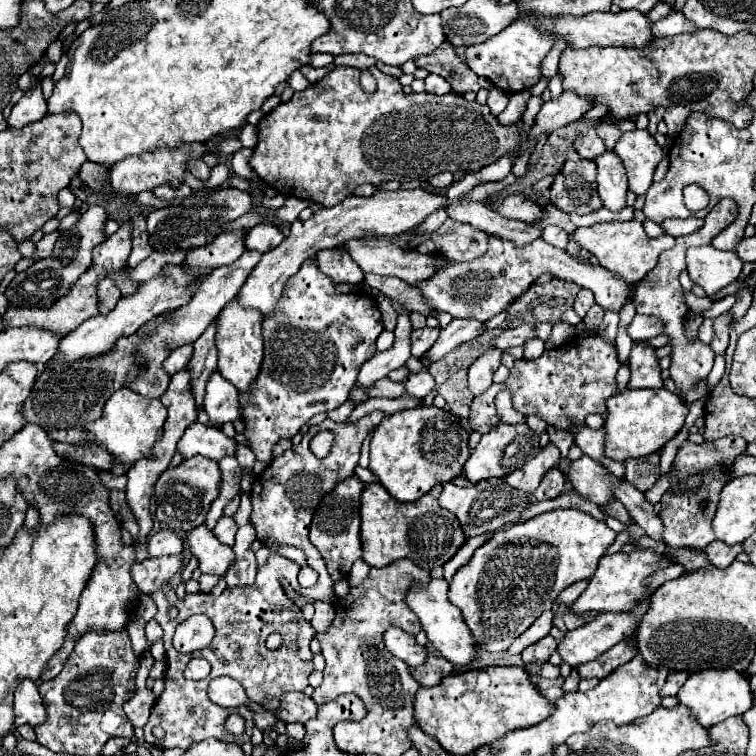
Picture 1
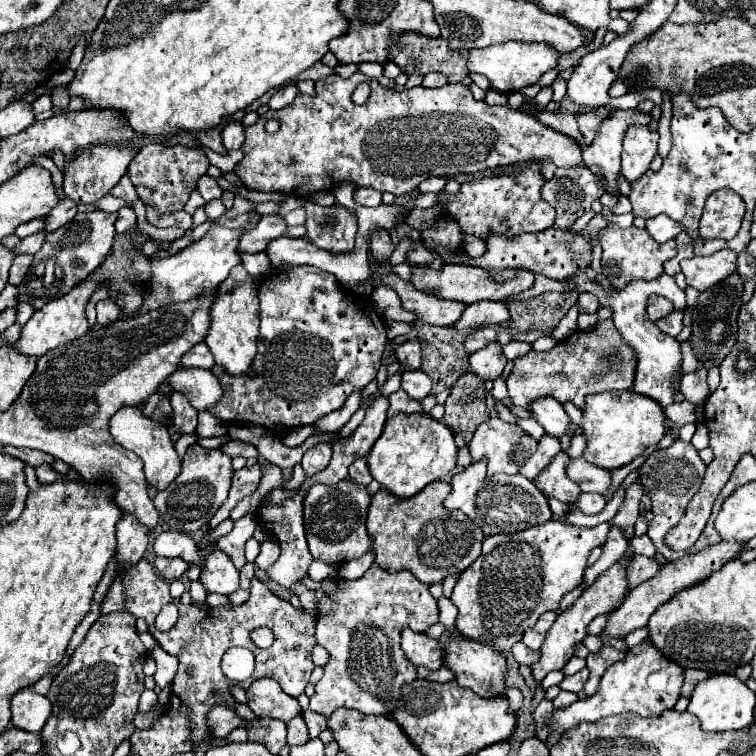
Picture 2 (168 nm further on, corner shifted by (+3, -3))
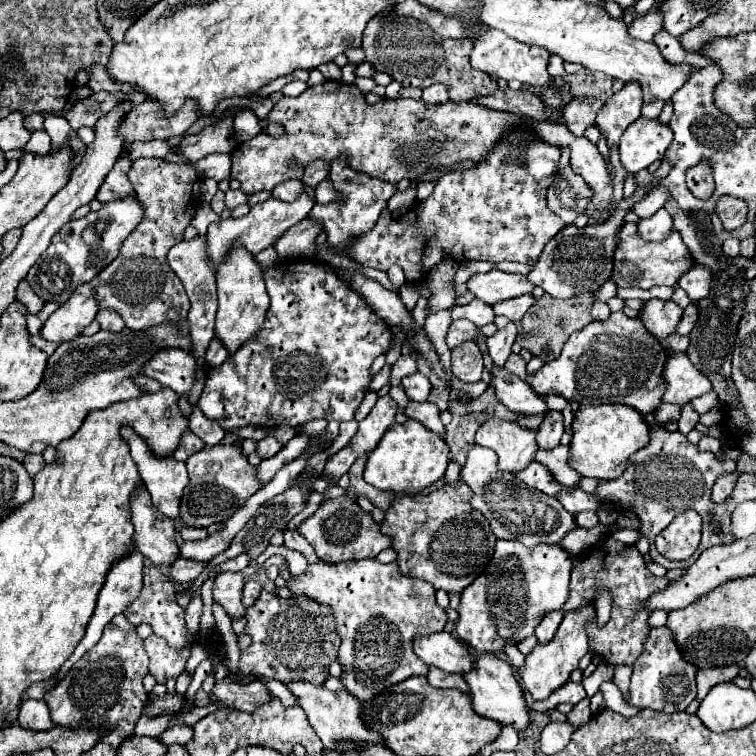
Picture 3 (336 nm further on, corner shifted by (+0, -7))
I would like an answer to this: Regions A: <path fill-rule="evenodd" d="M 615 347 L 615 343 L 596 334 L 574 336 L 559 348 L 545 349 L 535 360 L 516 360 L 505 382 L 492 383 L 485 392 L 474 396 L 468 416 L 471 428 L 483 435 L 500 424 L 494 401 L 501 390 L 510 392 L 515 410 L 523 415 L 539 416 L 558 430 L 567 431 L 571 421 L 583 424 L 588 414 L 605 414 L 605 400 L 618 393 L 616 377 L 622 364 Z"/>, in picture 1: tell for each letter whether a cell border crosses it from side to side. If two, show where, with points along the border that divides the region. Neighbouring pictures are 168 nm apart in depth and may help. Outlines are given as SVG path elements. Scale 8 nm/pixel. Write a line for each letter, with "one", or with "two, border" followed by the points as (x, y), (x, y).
A: one

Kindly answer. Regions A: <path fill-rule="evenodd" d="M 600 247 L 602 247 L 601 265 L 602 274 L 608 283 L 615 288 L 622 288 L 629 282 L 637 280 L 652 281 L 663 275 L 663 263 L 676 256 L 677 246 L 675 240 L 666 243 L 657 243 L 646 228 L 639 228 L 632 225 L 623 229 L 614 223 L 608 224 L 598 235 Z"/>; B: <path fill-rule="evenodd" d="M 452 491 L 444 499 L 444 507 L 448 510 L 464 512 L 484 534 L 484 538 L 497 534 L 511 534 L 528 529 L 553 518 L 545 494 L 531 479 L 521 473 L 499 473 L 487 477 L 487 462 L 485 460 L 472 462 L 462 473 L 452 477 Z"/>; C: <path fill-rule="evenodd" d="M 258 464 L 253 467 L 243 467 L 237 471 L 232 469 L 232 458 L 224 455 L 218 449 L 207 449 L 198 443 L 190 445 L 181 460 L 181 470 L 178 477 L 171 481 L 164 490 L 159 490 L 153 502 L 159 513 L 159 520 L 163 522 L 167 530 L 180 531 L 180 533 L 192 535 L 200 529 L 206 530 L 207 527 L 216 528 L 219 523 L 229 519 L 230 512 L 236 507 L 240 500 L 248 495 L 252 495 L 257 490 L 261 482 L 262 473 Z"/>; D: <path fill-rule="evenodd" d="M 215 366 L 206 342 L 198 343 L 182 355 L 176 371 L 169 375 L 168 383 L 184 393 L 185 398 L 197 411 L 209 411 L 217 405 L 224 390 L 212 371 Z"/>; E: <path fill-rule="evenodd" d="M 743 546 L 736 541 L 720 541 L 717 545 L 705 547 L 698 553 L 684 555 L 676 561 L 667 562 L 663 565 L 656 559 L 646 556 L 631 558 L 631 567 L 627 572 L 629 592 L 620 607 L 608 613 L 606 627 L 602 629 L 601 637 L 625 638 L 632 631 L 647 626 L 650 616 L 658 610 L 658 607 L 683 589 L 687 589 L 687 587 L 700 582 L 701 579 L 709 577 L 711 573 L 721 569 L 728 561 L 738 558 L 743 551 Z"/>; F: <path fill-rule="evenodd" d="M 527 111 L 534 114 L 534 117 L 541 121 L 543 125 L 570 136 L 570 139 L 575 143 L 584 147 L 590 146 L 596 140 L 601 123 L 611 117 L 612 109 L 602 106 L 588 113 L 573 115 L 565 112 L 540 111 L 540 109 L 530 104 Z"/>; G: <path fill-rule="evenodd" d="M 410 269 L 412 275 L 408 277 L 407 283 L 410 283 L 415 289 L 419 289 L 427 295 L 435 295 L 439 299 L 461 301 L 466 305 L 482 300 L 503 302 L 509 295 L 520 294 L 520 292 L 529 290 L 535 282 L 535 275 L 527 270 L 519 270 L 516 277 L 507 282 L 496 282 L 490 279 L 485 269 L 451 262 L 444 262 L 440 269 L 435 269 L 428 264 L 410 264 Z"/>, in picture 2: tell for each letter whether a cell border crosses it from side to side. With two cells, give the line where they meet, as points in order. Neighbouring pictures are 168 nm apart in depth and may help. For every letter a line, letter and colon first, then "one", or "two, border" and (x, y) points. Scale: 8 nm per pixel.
A: one
B: one
C: two, border (233, 471), (228, 494), (209, 519), (208, 526)
D: two, border (177, 368), (198, 367), (211, 370)
E: two, border (662, 565), (650, 578), (629, 590)
F: two, border (575, 115), (579, 131), (583, 136), (584, 145)
G: one

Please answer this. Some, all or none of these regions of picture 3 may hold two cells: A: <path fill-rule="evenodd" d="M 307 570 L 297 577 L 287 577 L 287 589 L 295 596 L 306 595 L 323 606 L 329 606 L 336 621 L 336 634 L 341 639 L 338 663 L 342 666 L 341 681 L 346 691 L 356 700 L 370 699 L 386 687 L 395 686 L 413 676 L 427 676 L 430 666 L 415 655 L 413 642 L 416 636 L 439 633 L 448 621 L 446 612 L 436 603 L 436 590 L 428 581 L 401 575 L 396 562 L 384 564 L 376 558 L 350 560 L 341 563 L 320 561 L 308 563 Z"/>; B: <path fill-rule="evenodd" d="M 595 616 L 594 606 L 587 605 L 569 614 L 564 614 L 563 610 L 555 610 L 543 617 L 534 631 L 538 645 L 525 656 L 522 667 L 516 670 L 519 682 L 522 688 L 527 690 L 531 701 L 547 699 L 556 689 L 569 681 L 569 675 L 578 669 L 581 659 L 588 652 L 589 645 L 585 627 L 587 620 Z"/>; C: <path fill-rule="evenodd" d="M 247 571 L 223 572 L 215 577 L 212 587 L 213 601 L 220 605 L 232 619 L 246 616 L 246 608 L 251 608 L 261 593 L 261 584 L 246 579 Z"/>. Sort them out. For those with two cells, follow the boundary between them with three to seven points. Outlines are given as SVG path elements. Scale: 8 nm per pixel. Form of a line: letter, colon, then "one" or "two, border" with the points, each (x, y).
A: one
B: two, border (564, 614), (551, 638), (547, 642), (538, 644)
C: two, border (245, 578), (241, 591), (241, 601), (246, 607)

